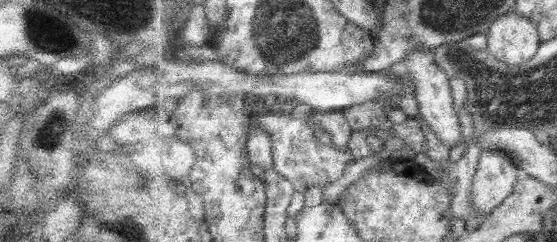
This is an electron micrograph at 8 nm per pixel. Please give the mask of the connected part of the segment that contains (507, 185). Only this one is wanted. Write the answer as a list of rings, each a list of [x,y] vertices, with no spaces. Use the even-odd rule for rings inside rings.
[[[484,149],[475,174],[473,203],[477,216],[489,216],[515,193],[523,175],[513,157],[501,149]]]

